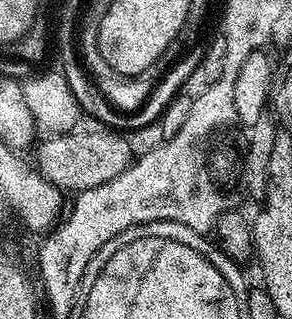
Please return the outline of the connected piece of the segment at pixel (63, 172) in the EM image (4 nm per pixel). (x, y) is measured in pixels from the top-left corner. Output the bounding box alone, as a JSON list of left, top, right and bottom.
[34,130,133,194]

